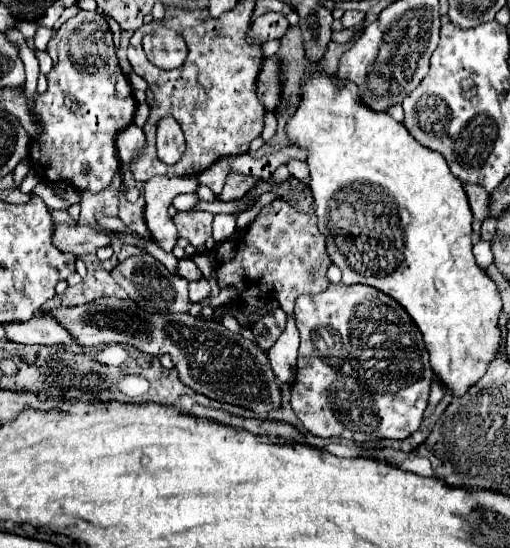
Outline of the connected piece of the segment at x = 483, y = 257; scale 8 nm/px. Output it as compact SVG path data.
M479 241L475 247L473 247L473 255L475 255L475 261L481 269L485 269L489 263L493 263L493 253L491 253L491 243L489 241Z

